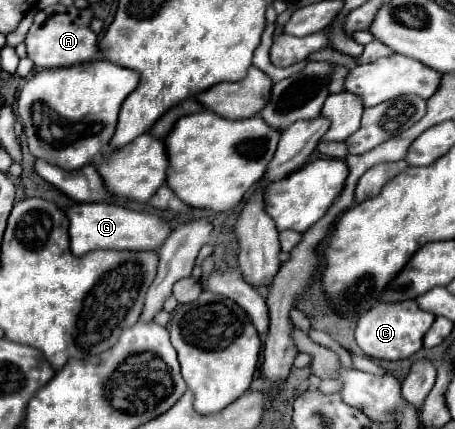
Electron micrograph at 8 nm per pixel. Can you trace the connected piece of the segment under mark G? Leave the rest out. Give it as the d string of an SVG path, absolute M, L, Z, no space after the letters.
M85 203L85 205L69 205L63 209L69 219L69 239L73 255L81 257L95 249L117 249L117 251L149 251L163 245L169 237L171 227L167 221L157 215L133 211L115 203Z

